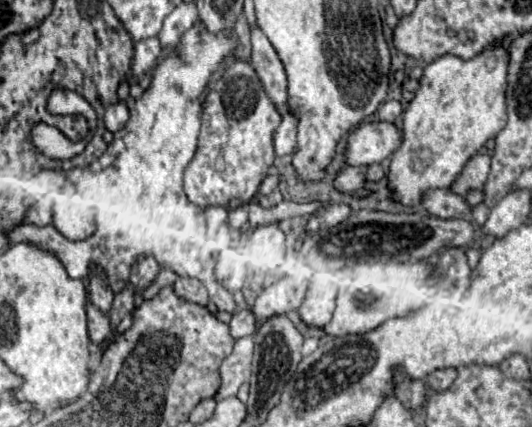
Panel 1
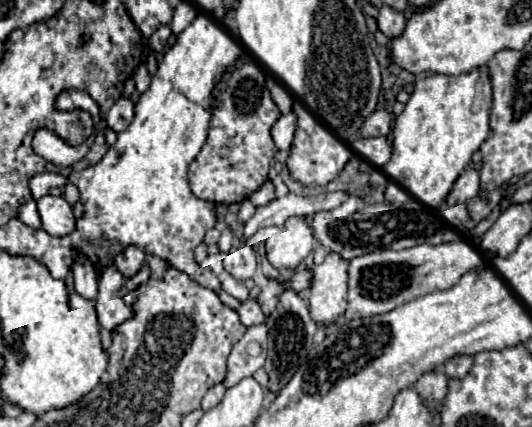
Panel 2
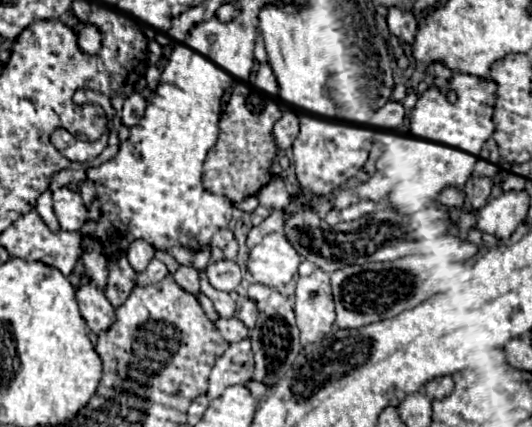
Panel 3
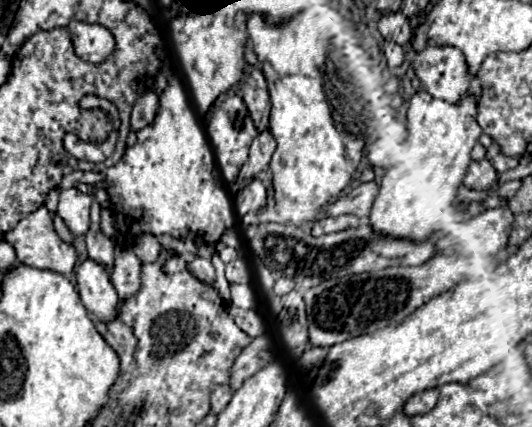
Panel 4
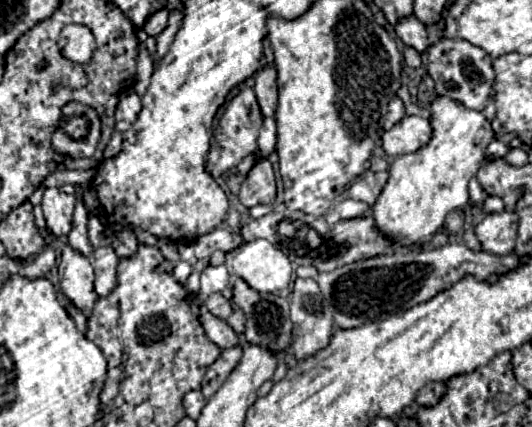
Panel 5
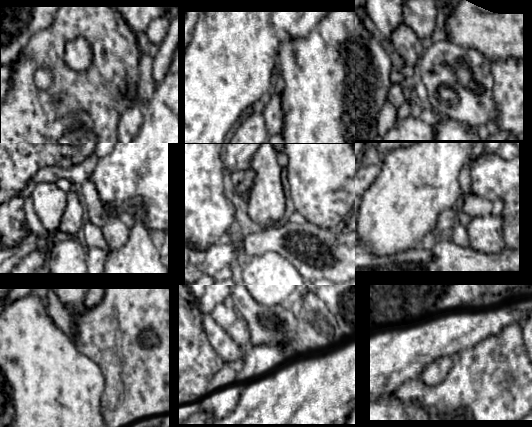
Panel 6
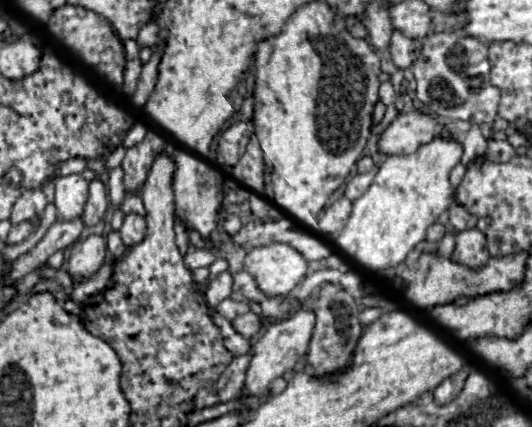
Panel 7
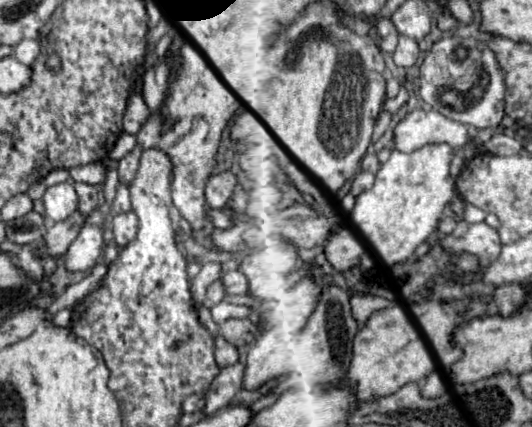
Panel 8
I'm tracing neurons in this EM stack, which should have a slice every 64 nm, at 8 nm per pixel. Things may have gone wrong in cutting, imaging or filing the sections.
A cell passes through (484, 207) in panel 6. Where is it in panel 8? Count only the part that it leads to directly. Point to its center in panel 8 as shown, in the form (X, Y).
(473, 213)

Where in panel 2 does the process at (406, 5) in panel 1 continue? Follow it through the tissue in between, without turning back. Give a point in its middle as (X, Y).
(392, 22)

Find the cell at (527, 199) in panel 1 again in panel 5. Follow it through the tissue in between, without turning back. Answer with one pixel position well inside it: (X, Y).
(497, 234)

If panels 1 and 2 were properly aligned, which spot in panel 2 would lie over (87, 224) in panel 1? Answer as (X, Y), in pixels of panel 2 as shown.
(73, 224)

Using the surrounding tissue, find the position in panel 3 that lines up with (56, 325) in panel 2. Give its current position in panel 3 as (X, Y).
(46, 334)

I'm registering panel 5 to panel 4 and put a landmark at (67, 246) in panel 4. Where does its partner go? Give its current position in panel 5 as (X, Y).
(53, 247)

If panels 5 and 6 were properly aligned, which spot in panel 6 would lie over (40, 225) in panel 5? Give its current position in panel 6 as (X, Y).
(34, 222)

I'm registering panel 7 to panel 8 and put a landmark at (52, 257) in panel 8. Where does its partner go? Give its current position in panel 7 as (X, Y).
(57, 254)

